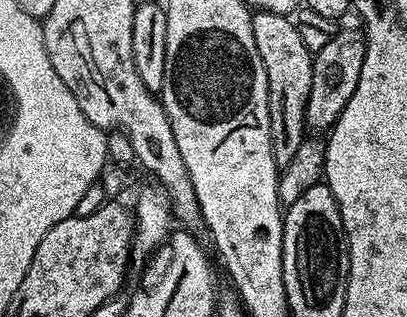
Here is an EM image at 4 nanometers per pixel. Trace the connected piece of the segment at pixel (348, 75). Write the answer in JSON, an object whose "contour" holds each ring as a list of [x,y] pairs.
{"contour":[[[339,30],[320,50],[314,51],[313,88],[309,88],[309,102],[305,108],[307,117],[305,126],[308,131],[330,131],[335,121],[341,116],[345,104],[349,104],[349,96],[357,92],[357,80],[361,80],[363,65],[367,59],[367,39],[355,30]]]}

